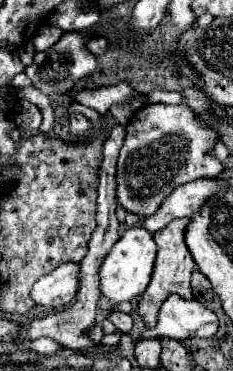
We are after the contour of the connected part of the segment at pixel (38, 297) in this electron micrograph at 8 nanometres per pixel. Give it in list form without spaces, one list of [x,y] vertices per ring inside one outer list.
[[[63,263],[51,273],[43,275],[31,289],[31,299],[35,305],[41,305],[49,311],[63,309],[71,305],[75,299],[75,291],[79,287],[79,265]]]

